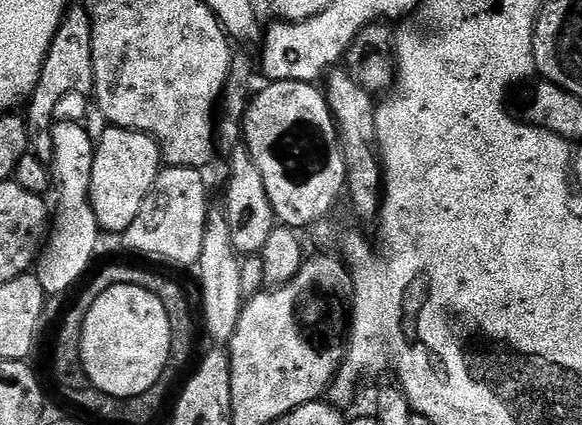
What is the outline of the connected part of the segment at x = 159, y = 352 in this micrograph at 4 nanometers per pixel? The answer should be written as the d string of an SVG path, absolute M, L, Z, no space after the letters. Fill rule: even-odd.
M128 284L108 288L84 320L80 349L80 366L90 377L89 385L116 400L140 396L164 377L170 365L168 312L158 297L144 288Z

